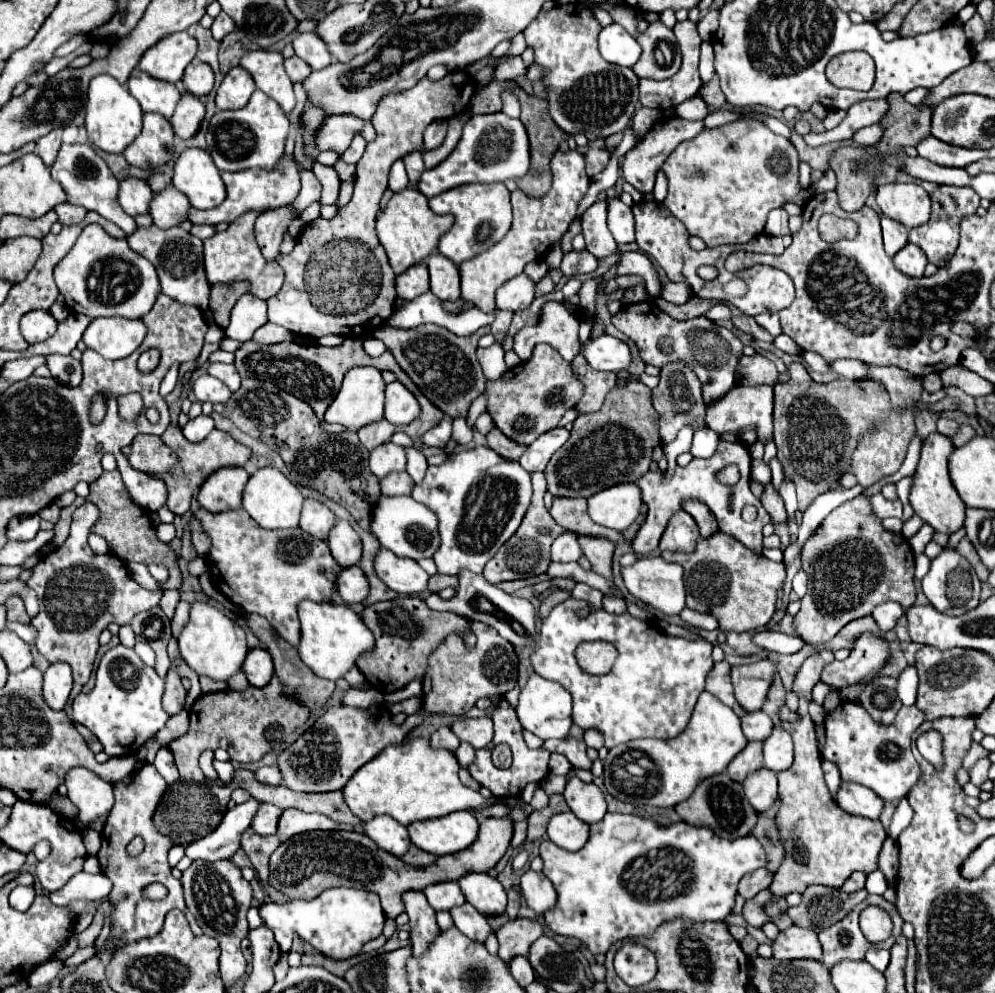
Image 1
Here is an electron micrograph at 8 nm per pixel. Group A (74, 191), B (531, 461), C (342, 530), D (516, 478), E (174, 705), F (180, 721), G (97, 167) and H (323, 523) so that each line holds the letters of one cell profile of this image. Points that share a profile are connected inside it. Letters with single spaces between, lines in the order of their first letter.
A G
B
C
D
E
F
H

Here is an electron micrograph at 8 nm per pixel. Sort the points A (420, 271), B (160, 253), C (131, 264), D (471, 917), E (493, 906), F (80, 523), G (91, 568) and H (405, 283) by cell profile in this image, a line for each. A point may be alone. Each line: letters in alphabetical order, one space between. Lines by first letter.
A H
B
C
D
E
F G

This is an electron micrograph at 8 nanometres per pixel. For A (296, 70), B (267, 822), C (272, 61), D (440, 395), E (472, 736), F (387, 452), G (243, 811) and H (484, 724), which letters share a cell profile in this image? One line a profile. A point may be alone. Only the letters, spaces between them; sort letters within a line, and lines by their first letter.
A
B
C
D
E H
F
G

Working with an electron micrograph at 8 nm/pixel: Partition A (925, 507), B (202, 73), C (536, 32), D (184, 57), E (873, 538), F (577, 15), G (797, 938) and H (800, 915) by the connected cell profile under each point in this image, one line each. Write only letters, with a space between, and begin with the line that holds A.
A
B
C F
D
E
G
H

